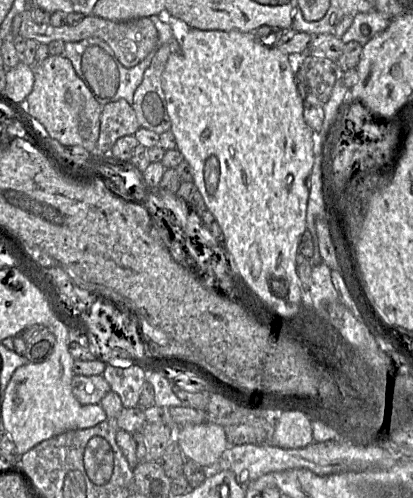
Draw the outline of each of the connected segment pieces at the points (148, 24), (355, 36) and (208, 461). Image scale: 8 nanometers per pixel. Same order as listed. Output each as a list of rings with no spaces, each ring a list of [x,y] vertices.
[[[90,15],[85,16],[76,25],[64,24],[59,27],[54,27],[50,23],[38,24],[31,18],[25,18],[21,23],[19,35],[25,39],[34,39],[40,44],[49,44],[54,40],[75,42],[90,37],[100,38],[111,47],[117,59],[126,68],[132,68],[145,59],[158,40],[158,31],[150,17],[129,20],[127,22],[113,22]]]
[[[376,9],[367,13],[357,13],[350,28],[341,37],[341,41],[344,44],[357,41],[364,46],[376,34],[384,31],[391,19]]]
[[[214,423],[179,427],[174,435],[186,460],[210,469],[228,448],[223,426]]]

